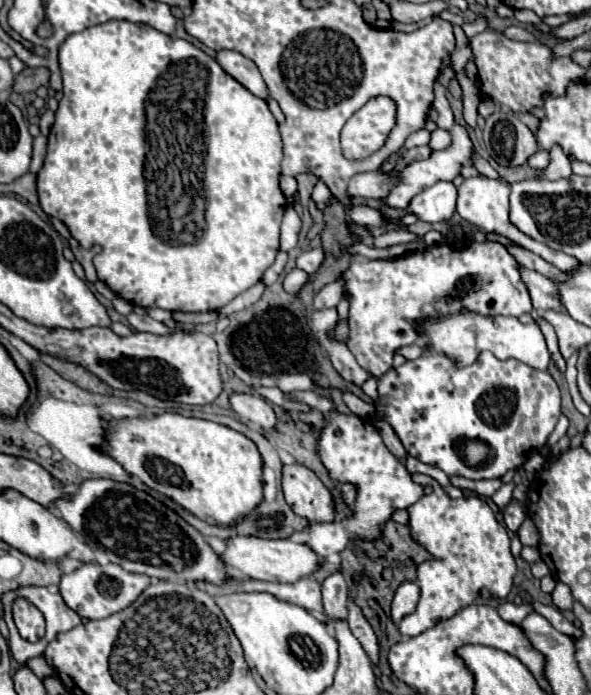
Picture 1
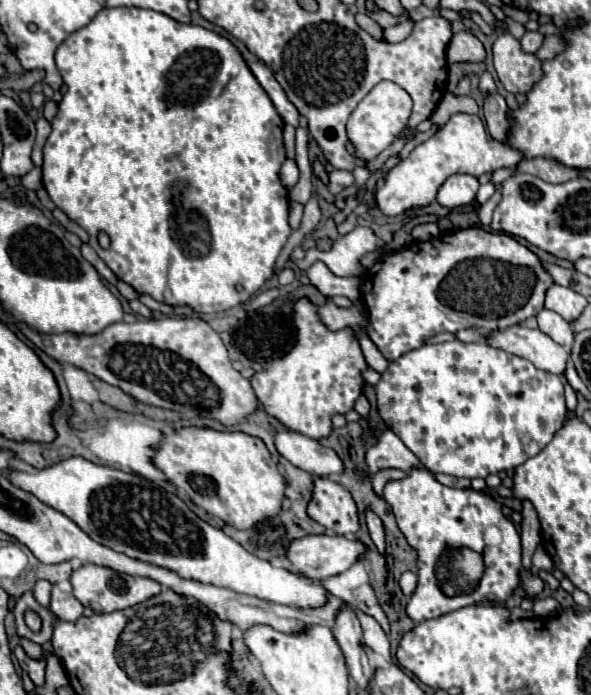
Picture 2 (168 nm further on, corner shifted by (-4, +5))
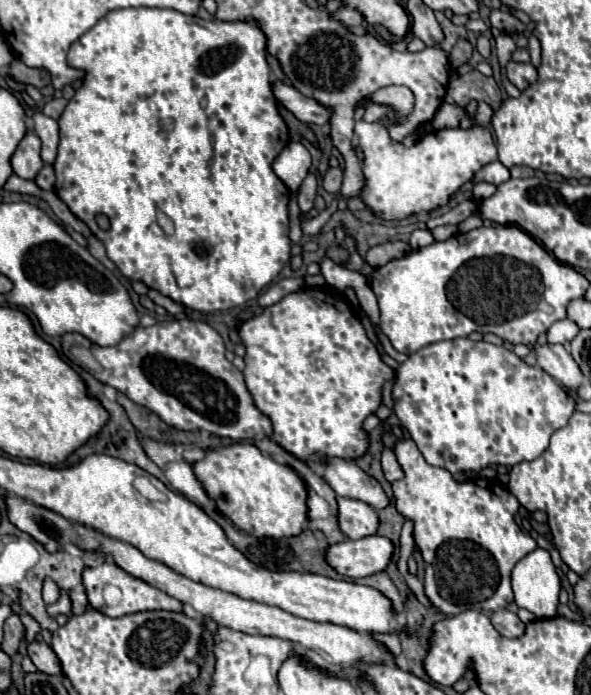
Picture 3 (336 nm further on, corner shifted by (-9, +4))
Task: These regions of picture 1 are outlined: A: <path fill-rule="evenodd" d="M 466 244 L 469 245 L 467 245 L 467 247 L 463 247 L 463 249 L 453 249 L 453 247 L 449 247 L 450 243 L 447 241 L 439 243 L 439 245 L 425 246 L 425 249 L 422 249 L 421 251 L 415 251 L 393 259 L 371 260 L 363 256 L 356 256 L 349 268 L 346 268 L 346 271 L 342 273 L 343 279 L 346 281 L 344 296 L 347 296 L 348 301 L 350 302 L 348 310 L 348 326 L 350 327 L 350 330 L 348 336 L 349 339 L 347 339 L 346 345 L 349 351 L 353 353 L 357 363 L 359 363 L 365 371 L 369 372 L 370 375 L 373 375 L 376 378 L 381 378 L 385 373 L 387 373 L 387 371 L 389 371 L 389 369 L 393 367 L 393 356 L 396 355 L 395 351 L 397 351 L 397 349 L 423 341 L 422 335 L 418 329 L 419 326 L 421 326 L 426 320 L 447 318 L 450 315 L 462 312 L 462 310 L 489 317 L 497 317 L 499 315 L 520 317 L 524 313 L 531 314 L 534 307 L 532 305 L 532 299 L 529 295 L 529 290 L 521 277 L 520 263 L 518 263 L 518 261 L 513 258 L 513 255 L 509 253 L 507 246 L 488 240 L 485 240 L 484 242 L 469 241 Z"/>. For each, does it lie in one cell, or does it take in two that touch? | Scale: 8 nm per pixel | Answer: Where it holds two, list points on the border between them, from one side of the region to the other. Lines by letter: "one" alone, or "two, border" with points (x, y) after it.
A: one

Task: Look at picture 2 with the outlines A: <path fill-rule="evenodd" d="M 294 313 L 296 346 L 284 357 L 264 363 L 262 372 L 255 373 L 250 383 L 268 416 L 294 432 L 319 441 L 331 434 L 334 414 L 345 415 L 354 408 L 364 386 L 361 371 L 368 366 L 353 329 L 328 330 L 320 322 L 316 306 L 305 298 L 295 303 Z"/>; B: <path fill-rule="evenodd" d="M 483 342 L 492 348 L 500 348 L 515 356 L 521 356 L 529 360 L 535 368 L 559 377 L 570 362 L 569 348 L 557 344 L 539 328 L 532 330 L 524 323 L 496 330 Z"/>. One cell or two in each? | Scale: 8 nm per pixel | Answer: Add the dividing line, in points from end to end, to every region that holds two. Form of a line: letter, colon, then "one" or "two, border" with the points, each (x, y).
A: one
B: one

